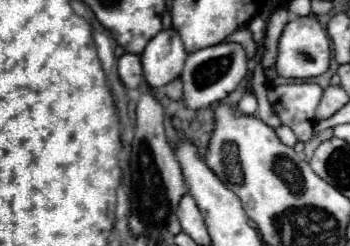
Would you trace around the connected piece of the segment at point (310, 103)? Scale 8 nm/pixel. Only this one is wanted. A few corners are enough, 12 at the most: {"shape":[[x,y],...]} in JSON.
{"shape":[[310,81],[269,86],[281,122],[313,122],[323,90]]}

